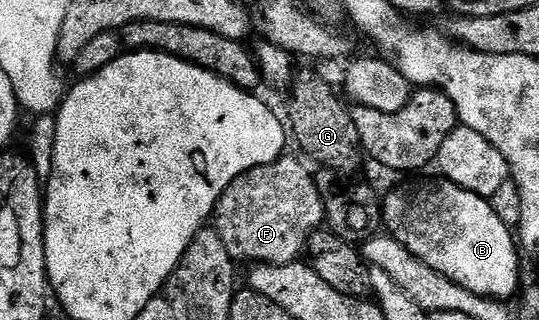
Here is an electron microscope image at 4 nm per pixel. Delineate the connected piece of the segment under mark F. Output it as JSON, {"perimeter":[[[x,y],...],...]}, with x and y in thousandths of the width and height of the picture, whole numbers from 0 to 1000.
{"perimeter":[[[538,488],[440,550],[403,625],[395,672],[403,738],[410,738],[425,800],[443,825],[490,819],[527,831],[557,816],[573,738],[601,694],[599,616],[592,609],[583,541]]]}

